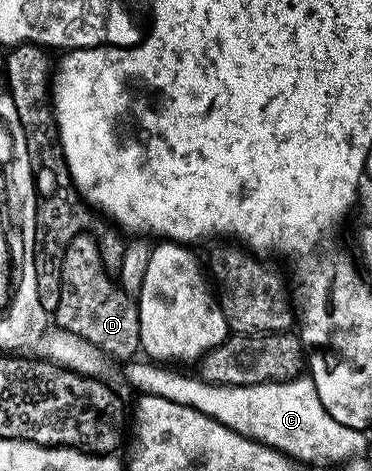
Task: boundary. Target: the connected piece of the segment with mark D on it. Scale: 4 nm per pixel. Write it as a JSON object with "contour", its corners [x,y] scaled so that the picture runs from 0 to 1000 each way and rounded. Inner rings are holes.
{"contour":[[[231,495],[204,499],[172,533],[161,643],[140,660],[140,673],[156,679],[148,682],[153,696],[247,728],[298,764],[339,771],[379,743],[376,677],[363,633],[344,628],[315,594],[288,580],[258,507]]]}

